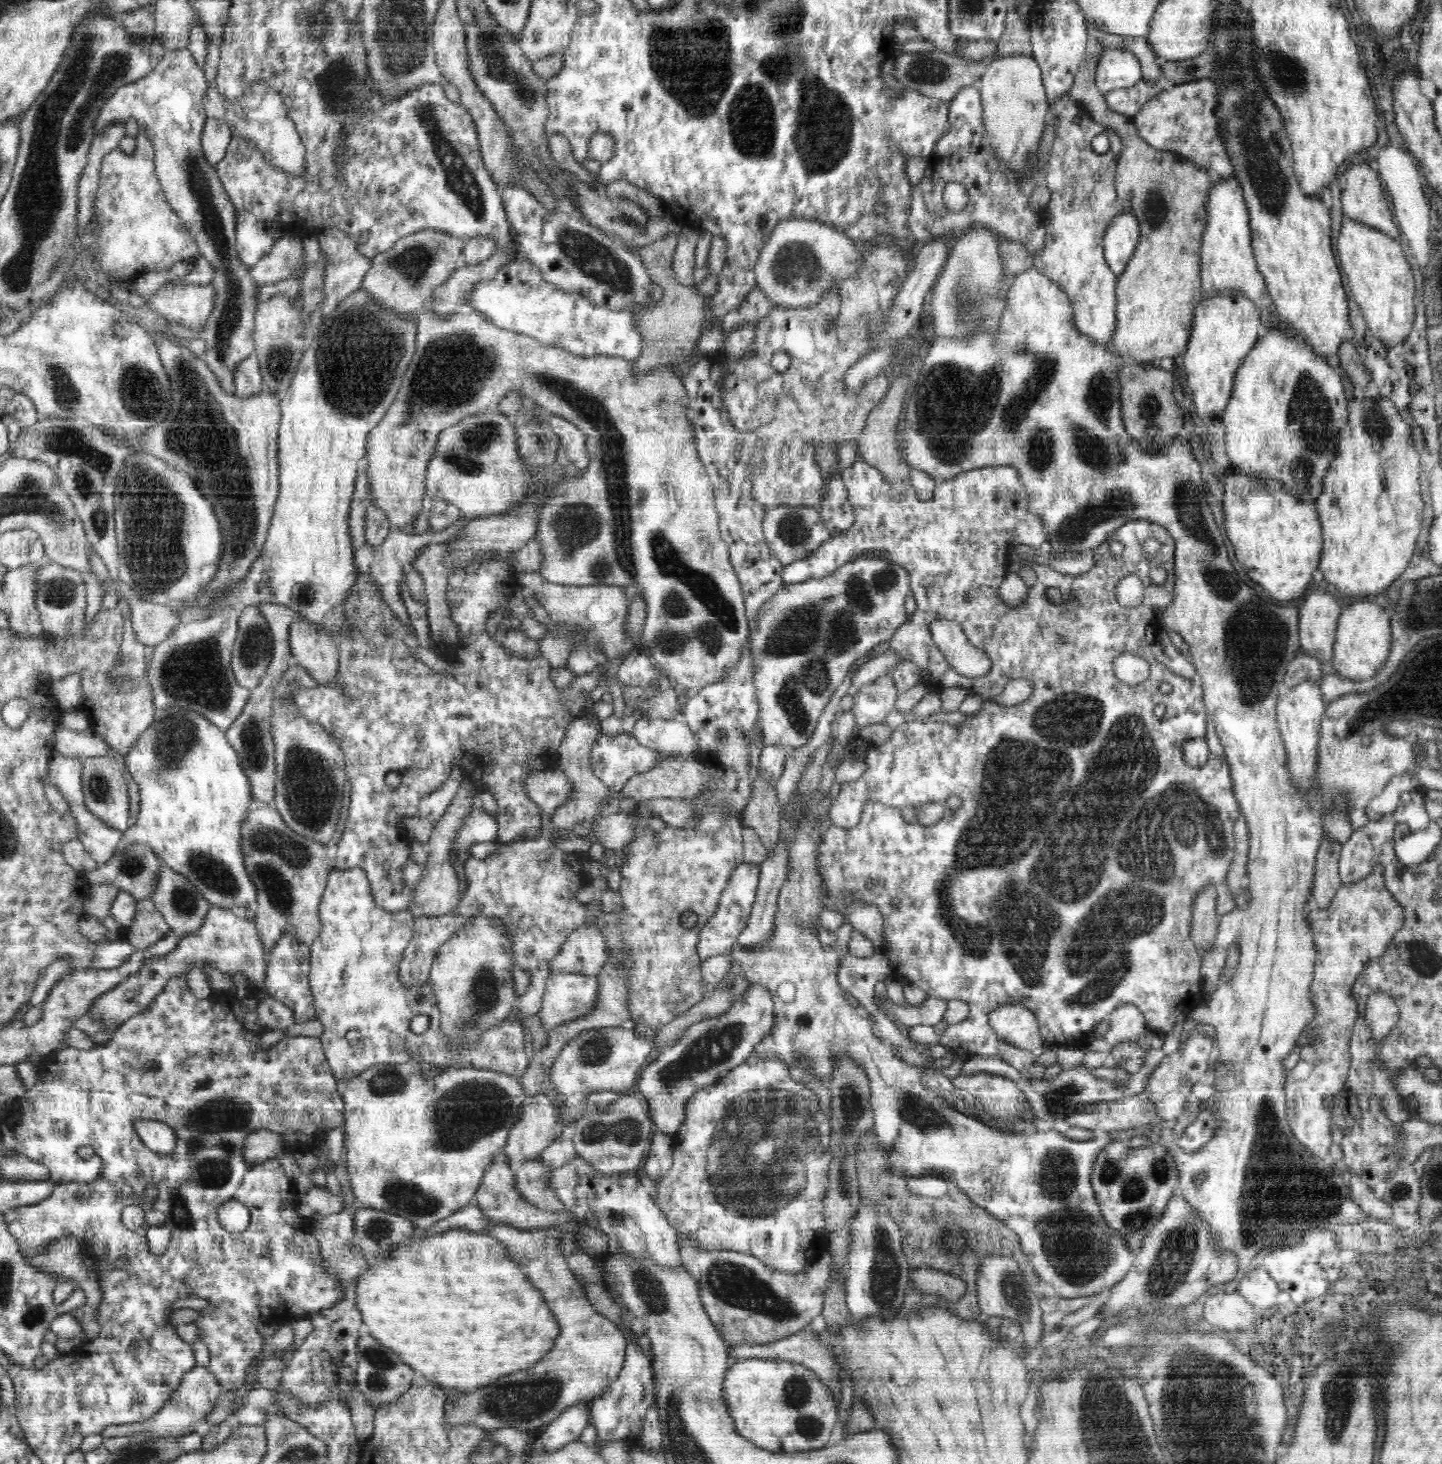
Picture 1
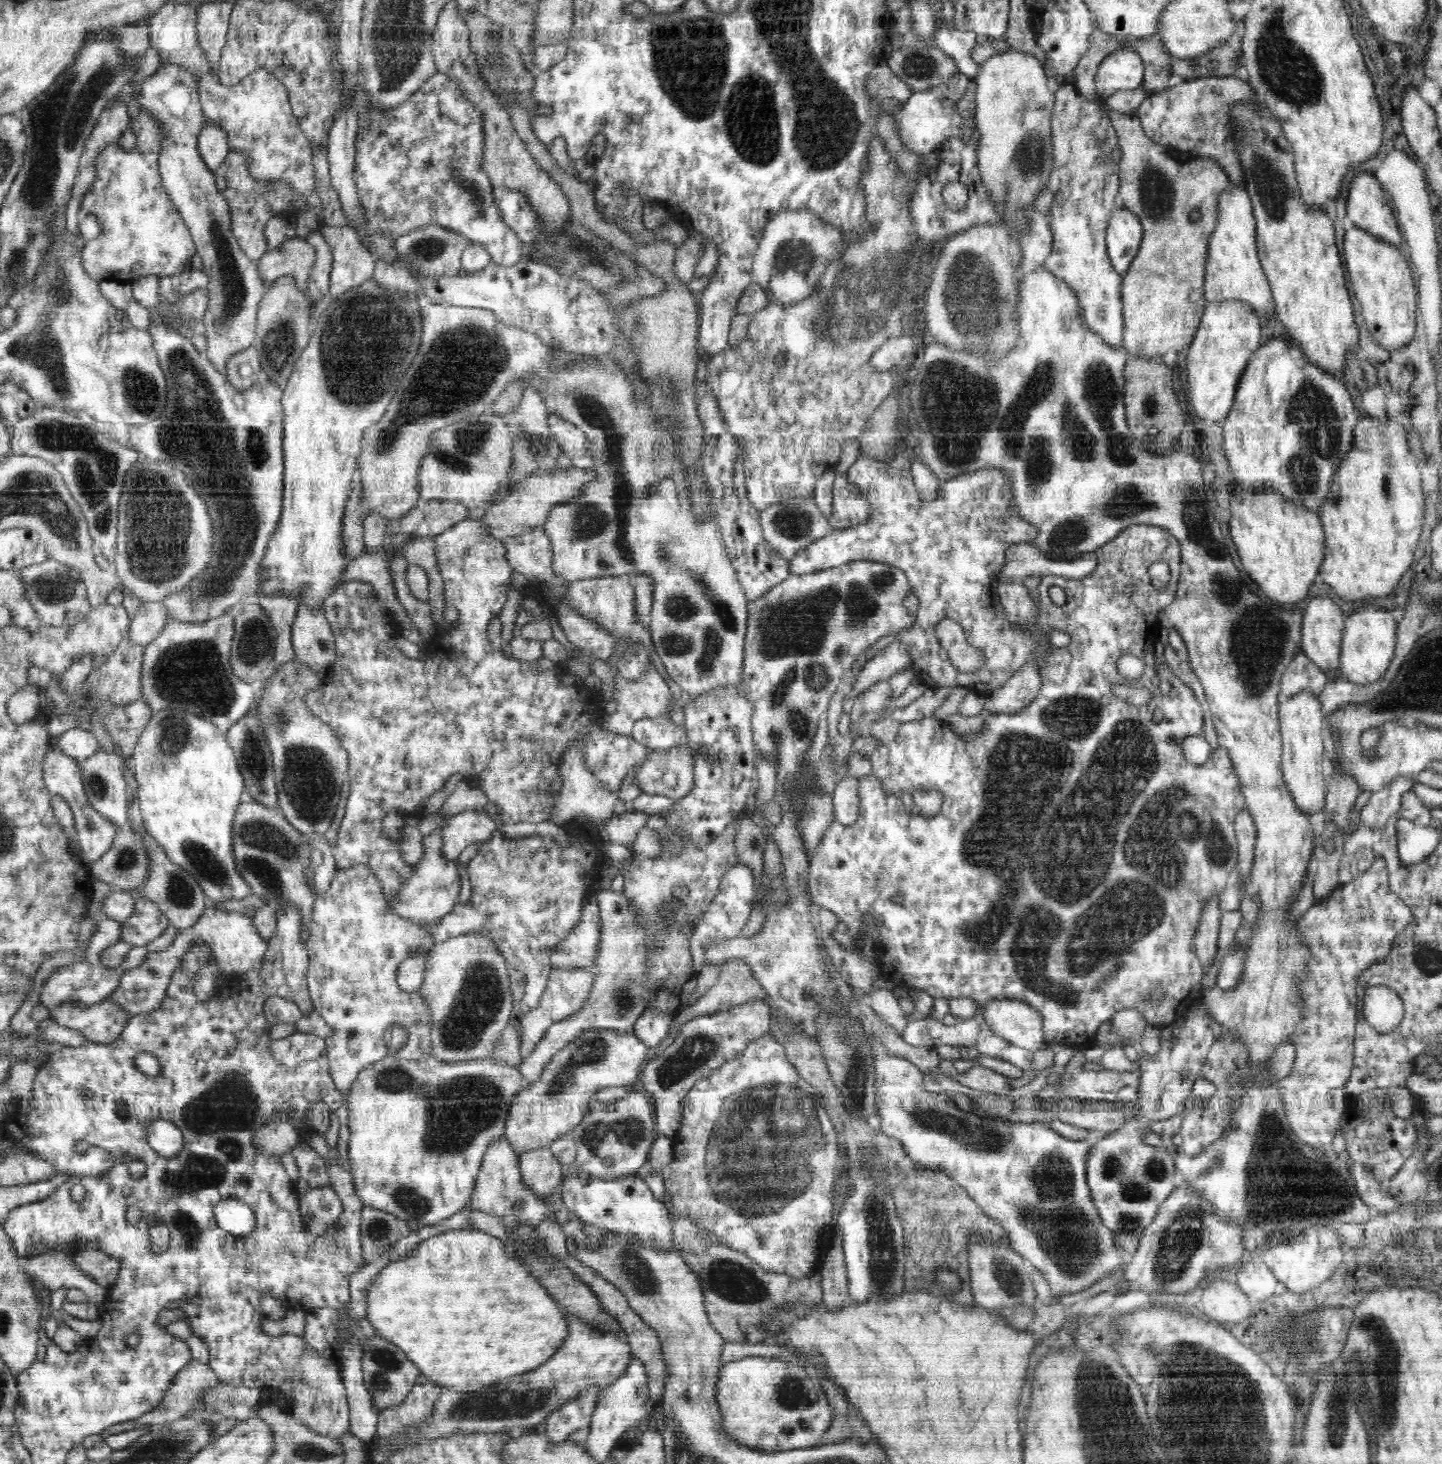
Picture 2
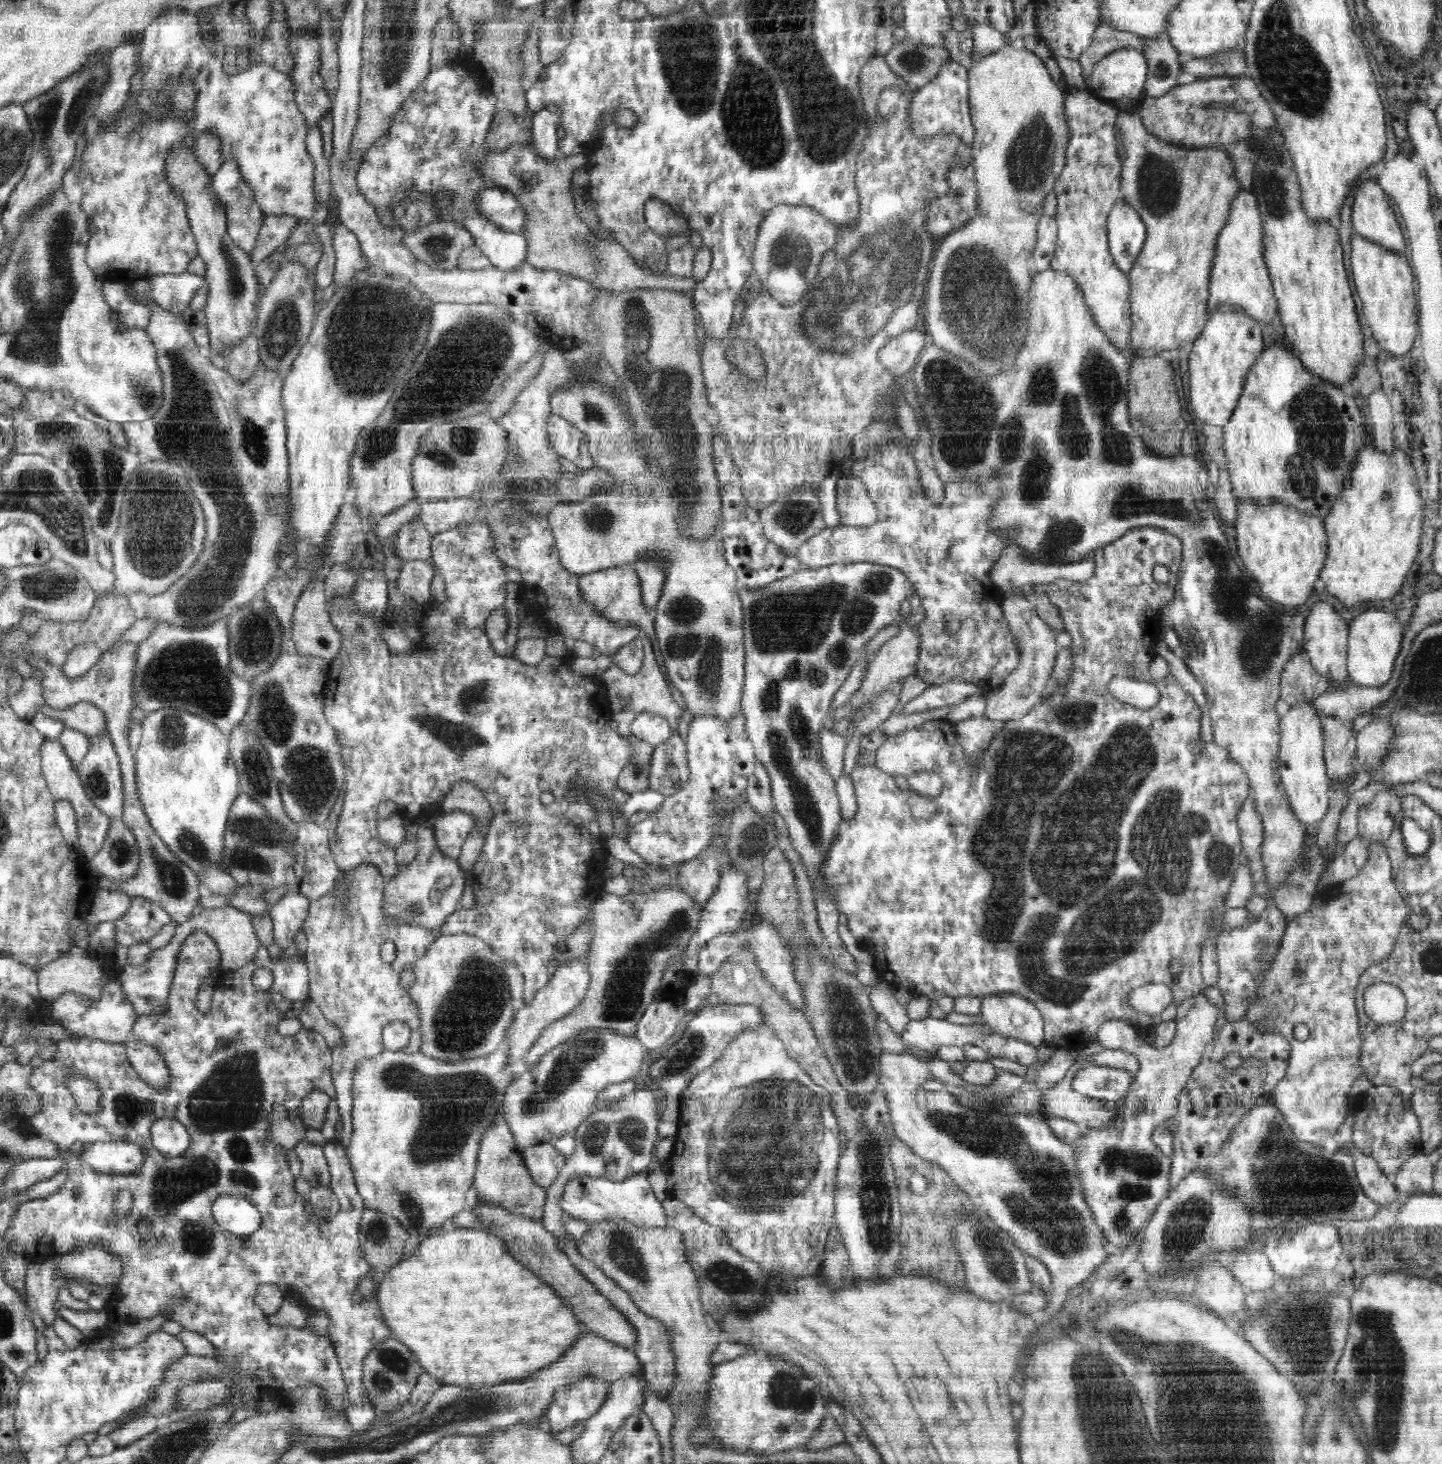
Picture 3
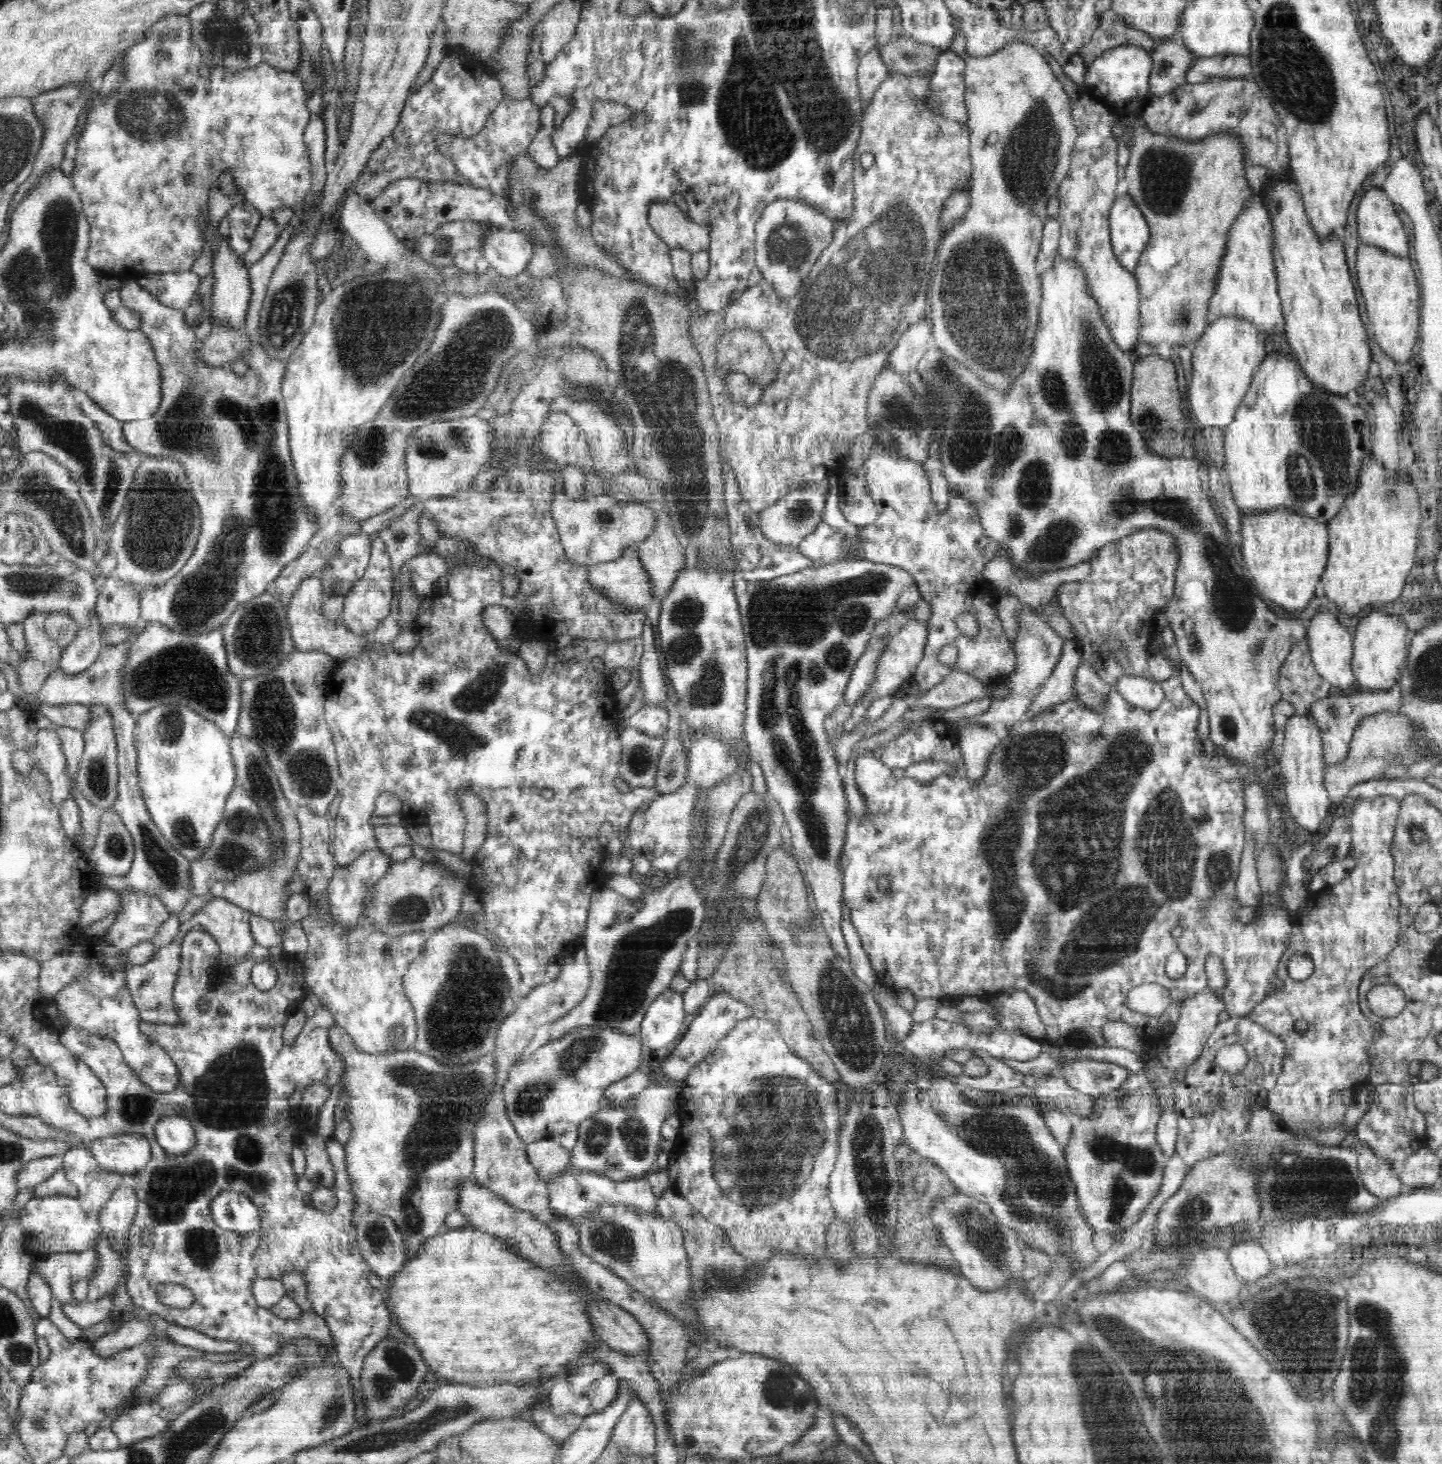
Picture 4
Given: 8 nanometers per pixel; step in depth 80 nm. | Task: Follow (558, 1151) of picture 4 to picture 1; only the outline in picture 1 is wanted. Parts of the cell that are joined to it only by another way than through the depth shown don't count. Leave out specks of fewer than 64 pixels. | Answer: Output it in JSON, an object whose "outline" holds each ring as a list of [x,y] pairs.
{"outline":[[[539,1159],[528,1160],[515,1169],[516,1189],[521,1197],[546,1212],[568,1211],[558,1200],[554,1190],[548,1187],[547,1176],[552,1168]]]}

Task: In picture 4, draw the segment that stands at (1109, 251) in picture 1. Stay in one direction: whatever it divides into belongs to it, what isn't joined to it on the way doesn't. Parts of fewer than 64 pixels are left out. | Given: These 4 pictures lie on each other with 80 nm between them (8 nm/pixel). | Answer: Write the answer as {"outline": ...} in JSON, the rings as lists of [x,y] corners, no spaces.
{"outline":[[[1129,194],[1114,200],[1109,223],[1113,251],[1123,267],[1133,272],[1149,243],[1149,224]]]}

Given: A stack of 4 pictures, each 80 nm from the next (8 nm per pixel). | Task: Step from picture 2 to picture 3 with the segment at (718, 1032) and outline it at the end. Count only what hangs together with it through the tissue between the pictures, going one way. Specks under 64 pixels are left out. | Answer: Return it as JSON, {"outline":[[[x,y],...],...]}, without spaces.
{"outline":[[[714,1004],[705,1006],[695,1012],[695,1016],[687,1023],[683,1035],[678,1042],[667,1047],[655,1055],[654,1062],[648,1068],[648,1076],[654,1086],[661,1092],[663,1102],[661,1104],[661,1117],[658,1123],[658,1134],[661,1138],[670,1138],[677,1134],[680,1128],[679,1103],[684,1090],[688,1088],[690,1080],[706,1070],[710,1064],[722,1056],[722,1052],[736,1041],[736,1036],[744,1030],[756,1028],[764,1021],[762,1011],[753,1004]]]}

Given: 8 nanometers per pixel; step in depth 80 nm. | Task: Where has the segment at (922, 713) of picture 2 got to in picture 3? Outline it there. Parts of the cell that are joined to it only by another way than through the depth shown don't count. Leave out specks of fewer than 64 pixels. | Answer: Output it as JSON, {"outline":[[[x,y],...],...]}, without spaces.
{"outline":[[[952,678],[944,684],[938,686],[929,686],[920,696],[910,700],[906,705],[897,702],[893,715],[904,714],[911,715],[934,708],[944,708],[944,706],[958,705],[968,696],[973,694],[983,694],[979,686],[973,682],[964,682],[961,678]]]}

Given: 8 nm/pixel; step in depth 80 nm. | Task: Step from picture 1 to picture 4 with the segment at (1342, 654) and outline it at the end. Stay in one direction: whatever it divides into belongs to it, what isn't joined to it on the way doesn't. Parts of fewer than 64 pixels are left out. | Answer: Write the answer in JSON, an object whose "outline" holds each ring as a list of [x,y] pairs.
{"outline":[[[1382,612],[1363,614],[1353,633],[1352,670],[1355,686],[1372,690],[1388,690],[1393,684],[1406,675],[1407,648],[1410,637],[1406,622],[1396,616],[1386,616]]]}

